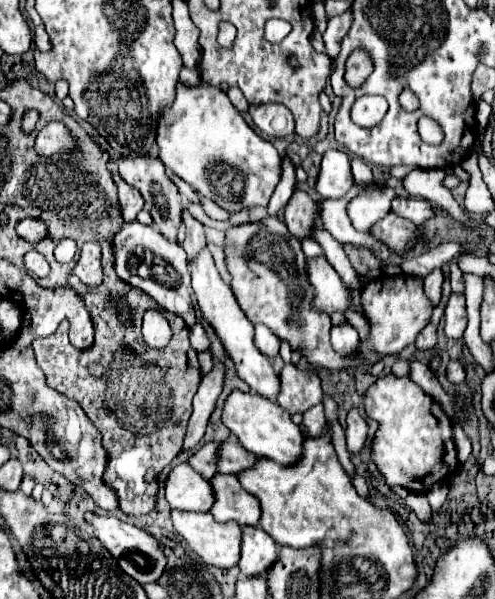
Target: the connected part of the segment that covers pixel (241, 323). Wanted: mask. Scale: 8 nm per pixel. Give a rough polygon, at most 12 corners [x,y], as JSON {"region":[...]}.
{"region":[[205,248],[191,264],[199,312],[237,376],[275,402],[279,376]]}

